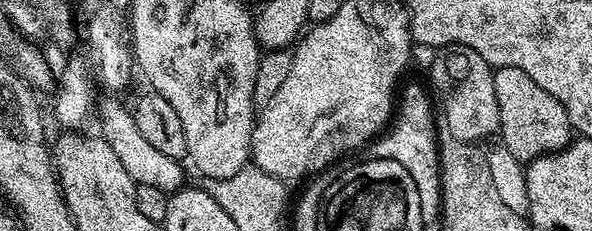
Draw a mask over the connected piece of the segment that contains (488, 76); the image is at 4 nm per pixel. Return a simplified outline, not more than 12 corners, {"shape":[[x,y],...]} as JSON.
{"shape":[[461,44],[437,51],[431,87],[451,139],[499,133],[494,69]]}

